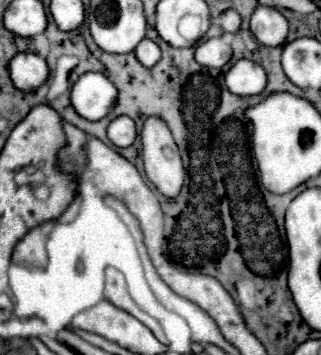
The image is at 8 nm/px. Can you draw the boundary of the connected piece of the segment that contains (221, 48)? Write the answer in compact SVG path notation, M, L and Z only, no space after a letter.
M209 38L197 46L195 60L205 68L223 68L231 60L231 46L221 38Z

